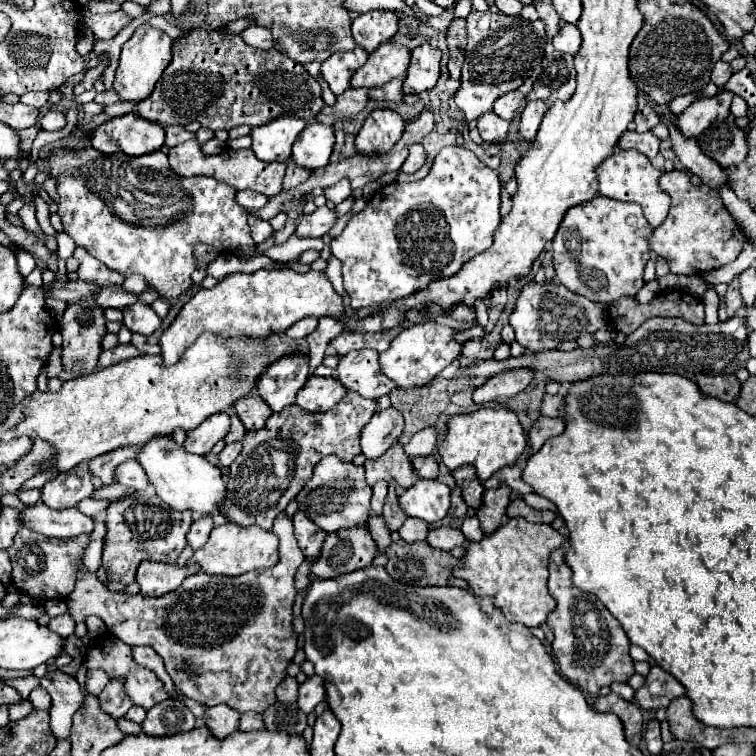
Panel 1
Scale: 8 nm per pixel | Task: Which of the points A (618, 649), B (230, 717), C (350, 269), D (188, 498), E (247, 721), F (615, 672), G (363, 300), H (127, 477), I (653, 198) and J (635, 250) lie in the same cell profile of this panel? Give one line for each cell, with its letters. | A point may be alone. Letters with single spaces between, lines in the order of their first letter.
A F
B
C G
D
E
H
I
J

